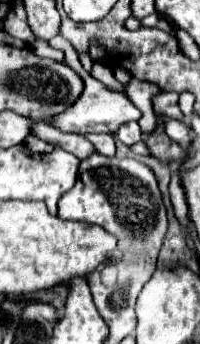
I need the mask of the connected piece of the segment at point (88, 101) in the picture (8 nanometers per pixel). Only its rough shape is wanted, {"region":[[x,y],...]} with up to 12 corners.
{"region":[[61,35],[49,44],[84,82],[80,100],[54,118],[64,132],[116,132],[142,112],[126,92],[84,70]]}

